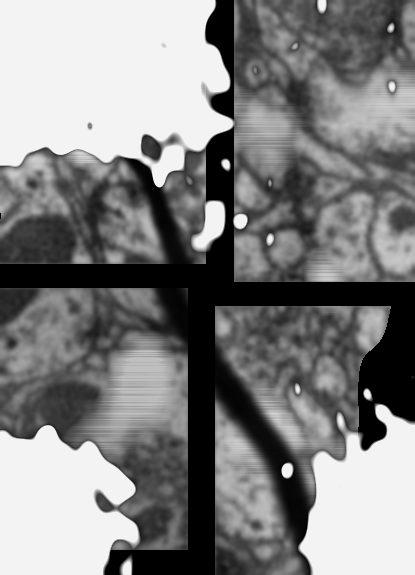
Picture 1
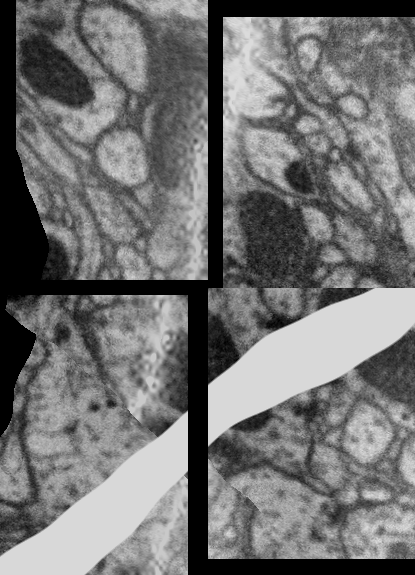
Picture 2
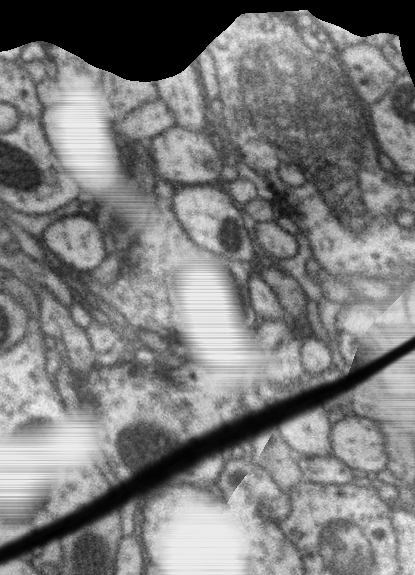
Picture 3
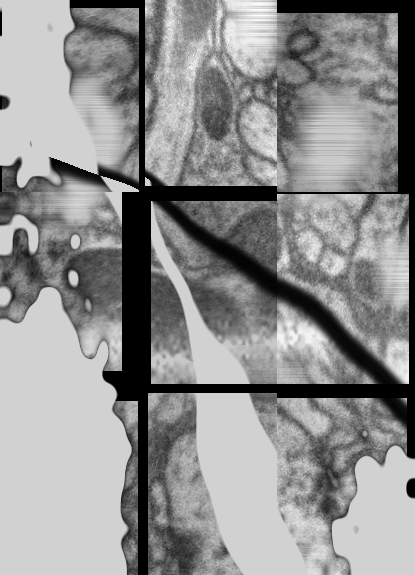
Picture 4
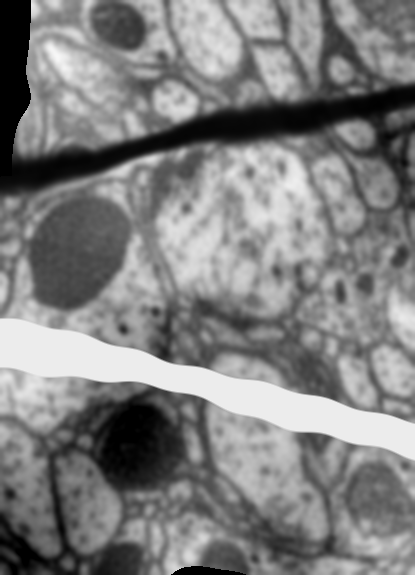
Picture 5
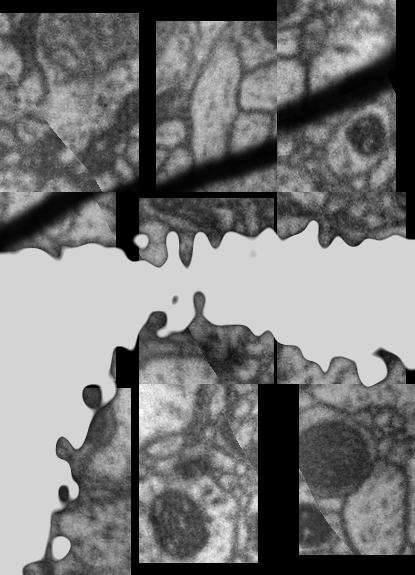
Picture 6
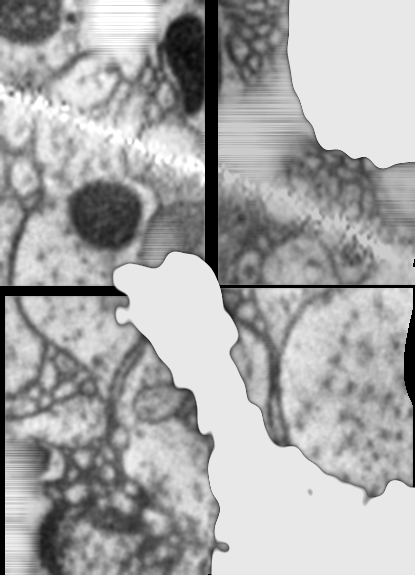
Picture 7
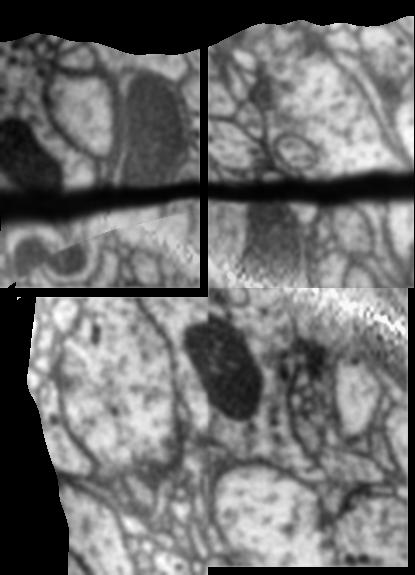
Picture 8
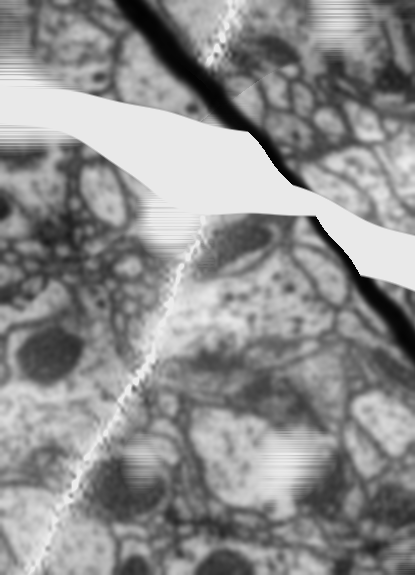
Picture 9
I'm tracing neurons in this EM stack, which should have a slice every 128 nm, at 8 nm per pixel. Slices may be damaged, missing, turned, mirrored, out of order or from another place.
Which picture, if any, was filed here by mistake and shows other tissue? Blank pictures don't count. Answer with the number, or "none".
7

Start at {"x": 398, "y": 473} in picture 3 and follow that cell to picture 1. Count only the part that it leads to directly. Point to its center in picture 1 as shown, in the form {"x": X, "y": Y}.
{"x": 316, "y": 422}

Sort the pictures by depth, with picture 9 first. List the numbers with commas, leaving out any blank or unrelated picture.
9, 6, 5, 1, 3, 2, 8, 4

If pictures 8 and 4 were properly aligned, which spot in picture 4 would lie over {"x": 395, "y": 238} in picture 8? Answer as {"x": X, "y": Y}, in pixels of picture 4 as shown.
{"x": 370, "y": 228}

